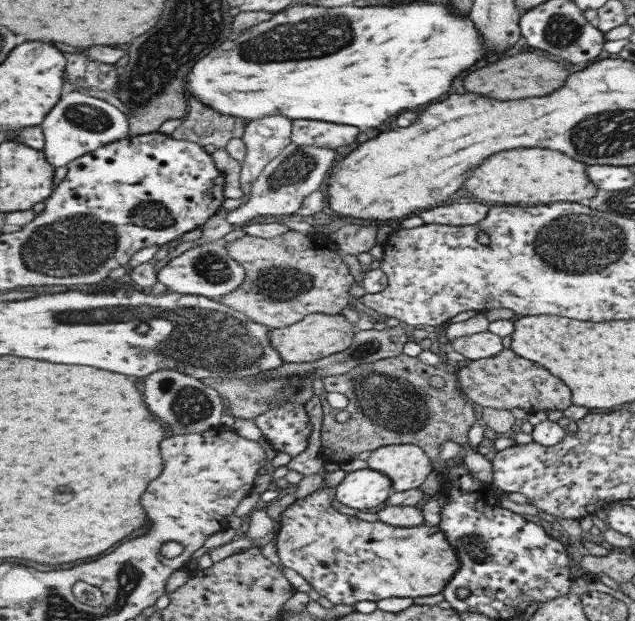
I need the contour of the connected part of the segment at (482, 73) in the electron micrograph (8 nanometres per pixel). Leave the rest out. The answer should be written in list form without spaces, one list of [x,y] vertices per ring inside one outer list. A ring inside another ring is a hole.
[[[521,52],[502,60],[489,62],[485,67],[473,70],[463,81],[467,94],[469,91],[487,95],[499,101],[523,100],[531,97],[545,97],[557,89],[563,88],[570,80],[571,63],[559,63],[542,54]]]

